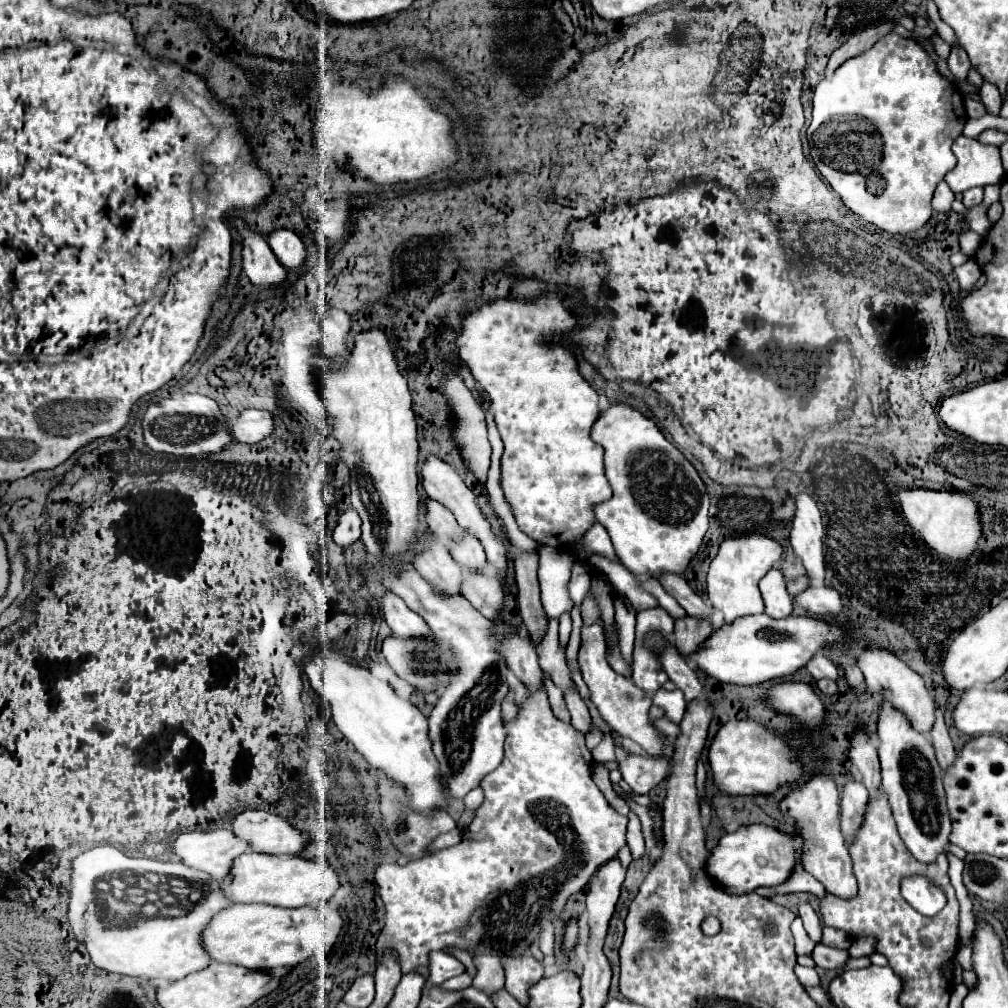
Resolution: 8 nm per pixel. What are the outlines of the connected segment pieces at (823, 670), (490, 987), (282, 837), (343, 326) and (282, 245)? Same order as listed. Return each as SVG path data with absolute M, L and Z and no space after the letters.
M816 655L816 657L812 657L812 661L808 663L808 667L806 667L806 671L818 681L820 677L828 677L828 679L838 679L840 677L840 669L836 667L836 663L832 663L830 659L826 659L824 655Z
M472 953L472 959L476 965L476 977L474 977L472 985L482 989L484 993L502 989L504 969L500 965L500 957L496 957L492 953Z
M248 809L238 813L228 827L236 837L244 837L252 851L272 855L294 855L306 845L306 835L290 827L282 817Z
M326 307L322 322L321 348L326 357L336 357L346 349L346 333L350 331L350 317L342 309Z
M274 229L274 231L266 233L266 241L268 241L270 247L272 247L272 243L276 243L276 253L274 255L278 257L278 261L284 267L296 271L304 263L306 249L304 249L304 243L300 241L300 237L294 231Z

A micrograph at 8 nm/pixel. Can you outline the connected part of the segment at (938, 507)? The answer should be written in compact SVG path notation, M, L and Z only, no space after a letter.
M898 487L898 501L908 525L918 533L918 537L944 559L964 561L980 547L982 521L980 521L980 503L972 493L958 489L928 489L928 487Z

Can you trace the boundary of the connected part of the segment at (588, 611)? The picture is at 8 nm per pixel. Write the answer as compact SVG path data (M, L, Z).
M588 593L584 603L582 603L582 619L584 619L584 625L590 625L590 623L602 623L600 619L600 611L596 607L596 601L594 597Z

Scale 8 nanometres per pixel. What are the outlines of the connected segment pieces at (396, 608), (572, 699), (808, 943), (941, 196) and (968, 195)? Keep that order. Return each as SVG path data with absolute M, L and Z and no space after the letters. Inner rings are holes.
M386 591L380 599L380 615L388 623L388 627L400 637L430 635L430 629L424 623L424 619L416 615L412 609L408 609L408 605L390 591Z
M570 689L564 693L564 701L566 701L566 707L572 715L572 725L580 731L580 733L586 733L590 729L590 713L588 713L588 707L584 705L582 697L578 695L578 689Z
M796 917L796 919L794 919L794 923L792 923L792 933L794 933L794 939L796 939L796 953L798 953L798 955L802 955L802 953L810 955L816 943L808 937L806 929L802 927L800 917Z
M940 181L936 191L934 191L934 197L932 197L932 207L936 213L946 213L950 211L950 205L954 201L954 193L952 189L948 189L948 183L946 181Z
M982 187L964 191L964 195L962 195L962 203L964 203L966 209L972 209L972 207L980 205L980 203L982 203Z

